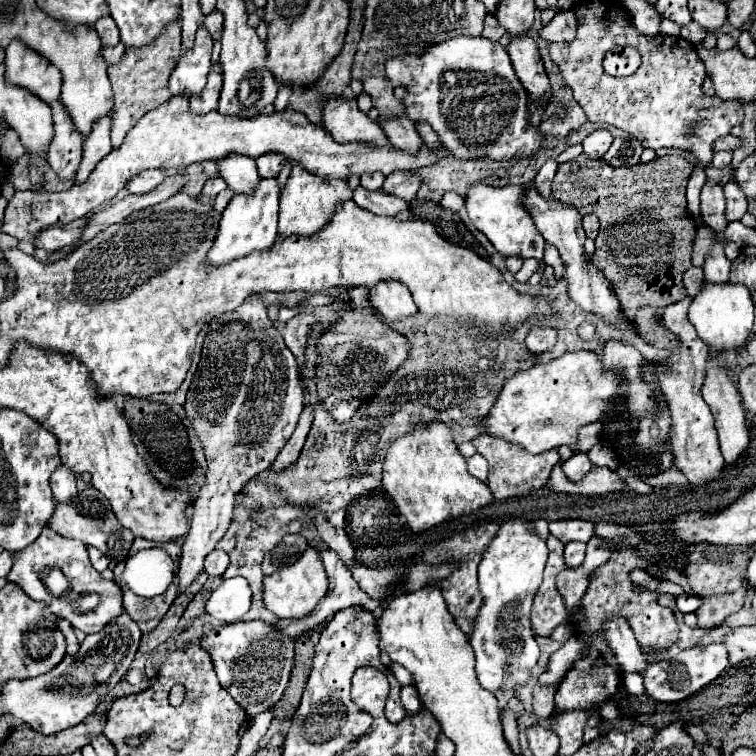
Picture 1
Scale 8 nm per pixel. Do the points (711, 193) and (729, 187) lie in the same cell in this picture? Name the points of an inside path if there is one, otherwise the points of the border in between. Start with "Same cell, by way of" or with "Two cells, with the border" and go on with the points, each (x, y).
Two cells, with the border (723, 187), (724, 196), (727, 202), (726, 214), (729, 222)

